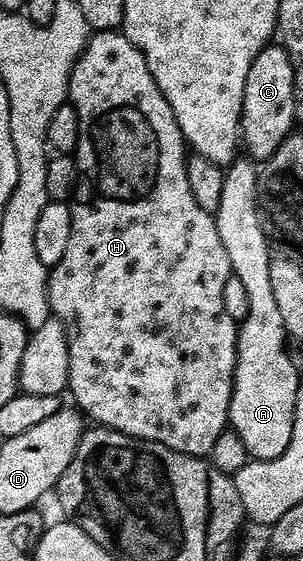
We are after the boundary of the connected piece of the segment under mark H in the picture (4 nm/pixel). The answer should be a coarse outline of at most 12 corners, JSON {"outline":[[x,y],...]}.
{"outline":[[89,36],[67,392],[207,458],[238,323],[143,50]]}

